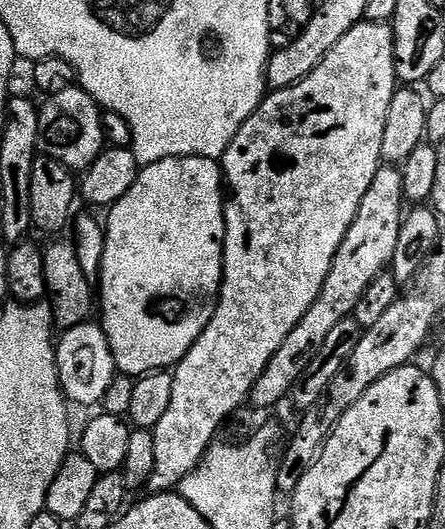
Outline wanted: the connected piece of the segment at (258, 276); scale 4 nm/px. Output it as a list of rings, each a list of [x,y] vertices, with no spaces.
[[[366,21],[359,23],[305,77],[300,83],[294,83],[292,87],[286,87],[280,91],[271,91],[260,103],[259,108],[253,112],[241,125],[237,137],[229,145],[229,149],[223,155],[221,160],[221,170],[225,176],[226,186],[229,188],[229,198],[225,203],[223,220],[225,221],[225,241],[223,242],[223,284],[219,290],[219,301],[216,306],[213,317],[209,325],[201,333],[201,337],[185,353],[185,357],[180,363],[175,364],[173,368],[173,397],[169,400],[169,409],[161,421],[153,429],[155,432],[155,444],[153,453],[155,454],[155,464],[153,473],[147,478],[145,487],[151,493],[171,493],[178,488],[179,482],[186,475],[193,473],[196,465],[203,460],[203,455],[210,449],[211,444],[216,442],[219,426],[238,409],[242,403],[248,402],[251,390],[255,388],[255,383],[263,376],[264,369],[269,365],[269,361],[281,349],[283,342],[293,333],[293,329],[309,313],[309,309],[317,301],[317,297],[323,292],[325,277],[329,277],[331,266],[335,260],[337,249],[349,229],[353,225],[353,217],[357,217],[357,209],[361,209],[361,197],[369,190],[369,185],[373,182],[373,177],[381,165],[383,154],[381,153],[381,137],[385,137],[385,117],[389,109],[389,101],[393,101],[397,90],[397,80],[395,78],[395,38],[391,32],[390,26],[386,23],[368,23]]]

